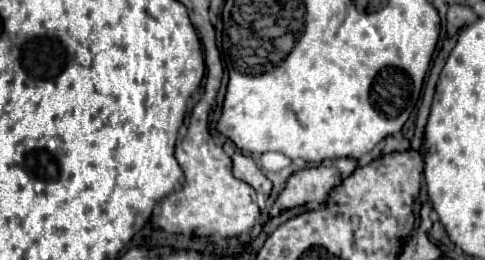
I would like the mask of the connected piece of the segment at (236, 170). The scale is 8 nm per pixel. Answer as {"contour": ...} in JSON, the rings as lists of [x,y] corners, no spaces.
{"contour":[[[235,153],[233,157],[233,175],[245,183],[249,183],[255,191],[263,193],[263,195],[269,195],[271,191],[271,181],[261,173],[261,169],[255,165],[255,161],[247,155],[241,155],[241,153]]]}

